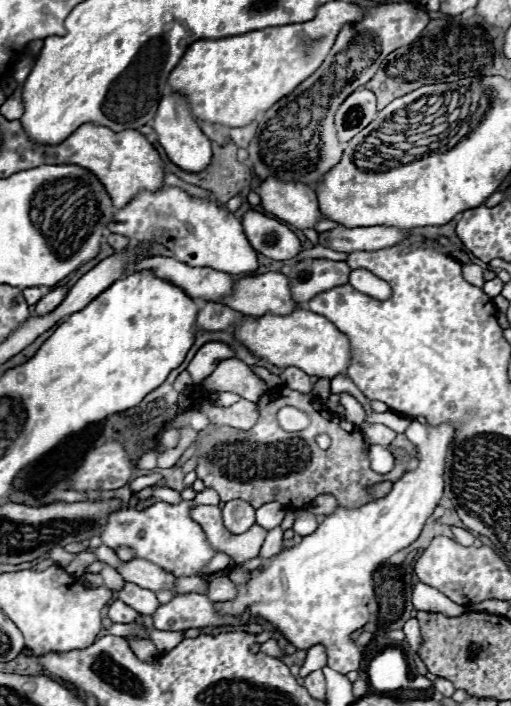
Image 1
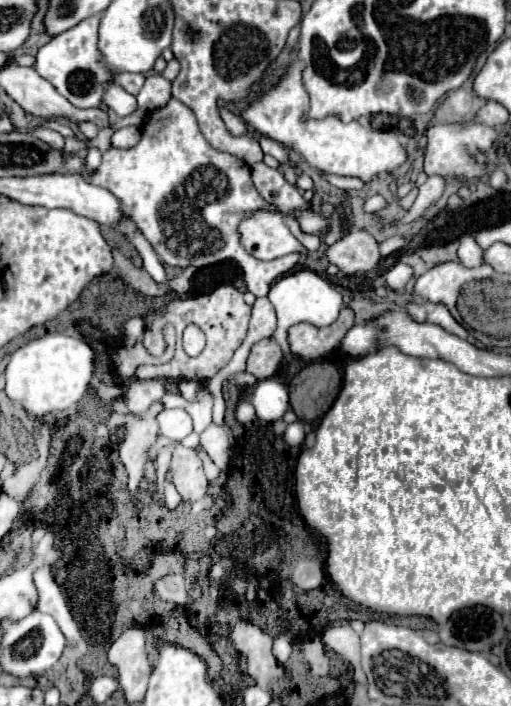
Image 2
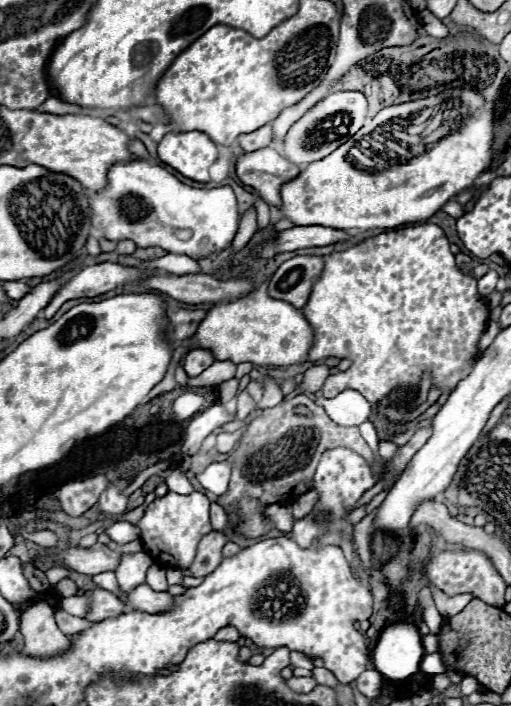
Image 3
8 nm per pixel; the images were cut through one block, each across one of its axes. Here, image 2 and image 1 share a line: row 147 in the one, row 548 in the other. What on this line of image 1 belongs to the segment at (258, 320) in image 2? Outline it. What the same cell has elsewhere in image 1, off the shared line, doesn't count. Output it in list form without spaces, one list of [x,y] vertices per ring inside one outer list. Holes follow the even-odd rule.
[[[180,500],[178,504],[156,502],[142,512],[134,508],[122,508],[114,514],[108,514],[100,538],[110,548],[134,548],[136,558],[146,558],[174,576],[198,576],[200,568],[216,554],[216,550],[212,550],[208,544],[200,524],[190,518],[192,508],[194,500]]]

